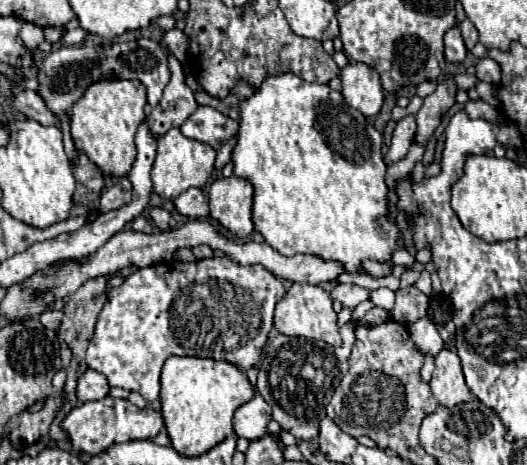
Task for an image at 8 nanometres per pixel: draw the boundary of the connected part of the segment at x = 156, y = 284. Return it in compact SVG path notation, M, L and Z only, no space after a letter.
M227 256L203 258L197 262L167 262L147 268L137 268L125 276L123 284L111 288L103 310L97 318L95 332L89 340L85 362L91 370L103 374L109 386L119 386L129 392L139 392L147 402L159 398L159 372L169 356L199 356L209 358L209 348L215 360L225 360L241 370L259 364L261 350L273 326L275 304L285 296L285 286L261 266L237 266Z

